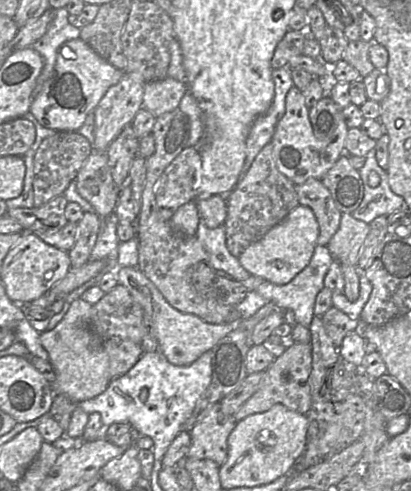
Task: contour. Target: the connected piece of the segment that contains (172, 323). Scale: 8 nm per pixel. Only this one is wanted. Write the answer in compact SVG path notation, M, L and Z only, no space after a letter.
M118 267L116 274L118 283L129 291L143 309L144 315L150 316L152 319L158 340L158 349L174 365L186 366L193 363L202 354L212 350L234 328L235 323L207 323L196 315L183 313L175 309L138 267Z

